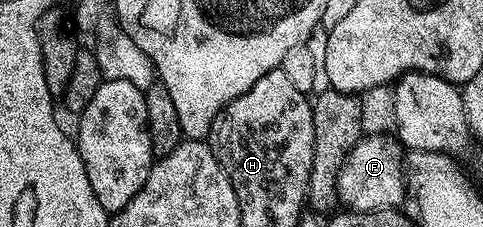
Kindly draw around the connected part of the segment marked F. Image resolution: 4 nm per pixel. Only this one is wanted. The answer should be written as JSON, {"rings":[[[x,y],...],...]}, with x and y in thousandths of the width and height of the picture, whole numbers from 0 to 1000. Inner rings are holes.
{"rings":[[[756,590],[704,722],[704,749],[696,758],[692,855],[718,925],[783,930],[789,912],[820,921],[839,890],[841,753],[832,731],[832,683],[828,700],[830,652],[805,612],[795,595]]]}

